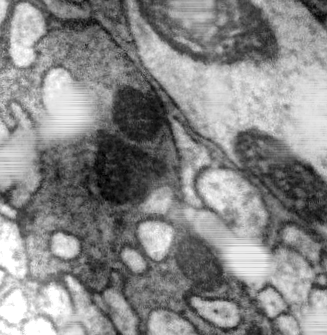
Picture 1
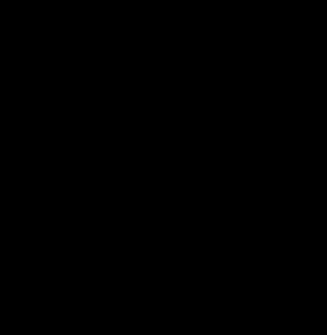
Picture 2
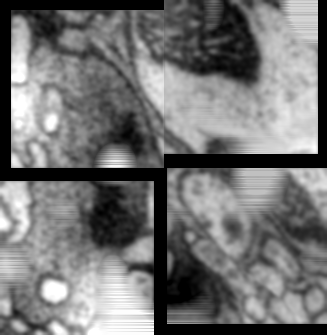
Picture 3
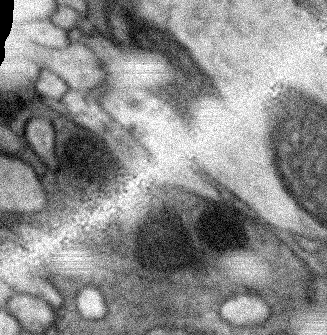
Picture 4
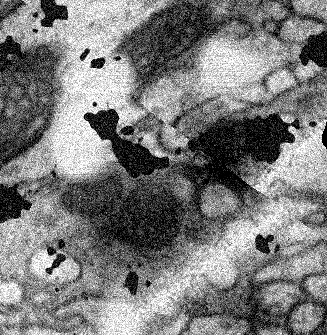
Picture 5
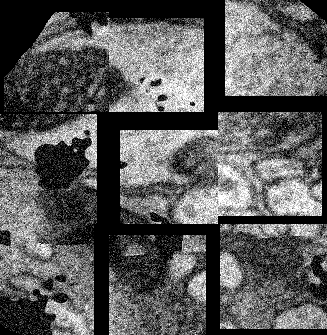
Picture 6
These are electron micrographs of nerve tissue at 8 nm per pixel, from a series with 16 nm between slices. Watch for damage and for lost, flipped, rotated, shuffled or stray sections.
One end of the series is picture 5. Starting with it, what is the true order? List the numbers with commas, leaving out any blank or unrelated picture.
5, 1, 4, 6, 3

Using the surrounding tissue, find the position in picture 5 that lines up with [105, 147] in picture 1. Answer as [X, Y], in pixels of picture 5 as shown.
[118, 230]

